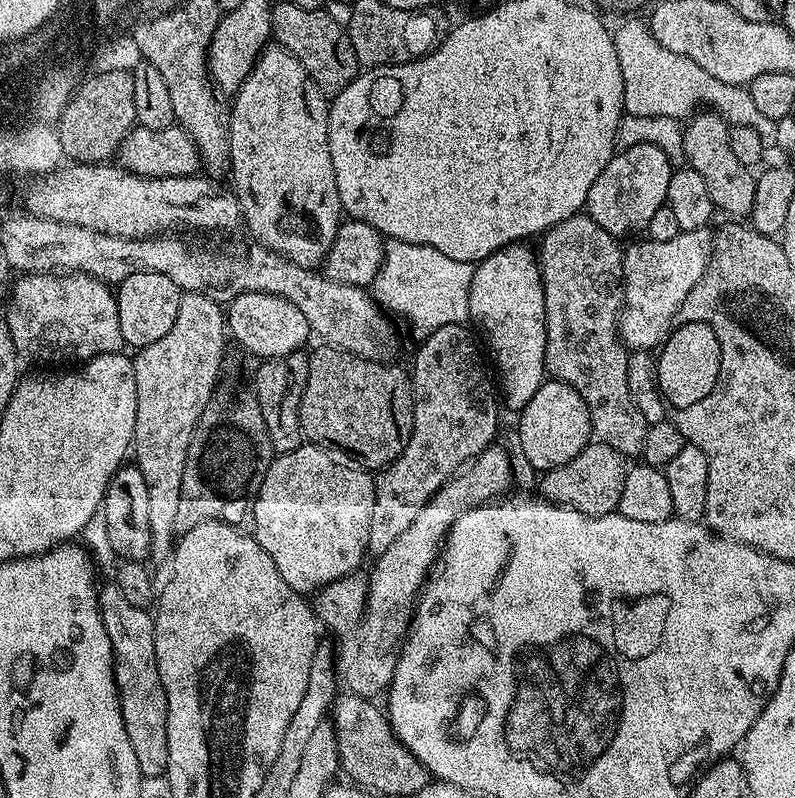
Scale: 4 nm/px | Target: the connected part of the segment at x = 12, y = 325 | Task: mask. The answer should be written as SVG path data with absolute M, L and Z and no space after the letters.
M34 272L19 277L20 281L12 288L12 305L6 309L8 329L17 353L32 360L45 360L45 365L60 366L63 360L87 362L102 354L121 351L125 347L122 326L118 326L118 306L116 293L102 280L87 276L84 272L49 274Z

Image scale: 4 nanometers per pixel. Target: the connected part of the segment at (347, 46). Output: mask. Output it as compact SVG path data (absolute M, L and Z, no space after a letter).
M276 2L272 5L272 35L275 43L285 48L310 74L310 78L323 92L325 97L337 96L361 71L362 66L357 62L354 46L348 37L348 29L338 22L325 10L302 10L302 6L290 6L287 2Z

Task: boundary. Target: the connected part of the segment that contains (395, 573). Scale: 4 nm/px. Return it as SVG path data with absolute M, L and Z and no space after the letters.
M499 446L488 448L482 454L478 454L463 470L456 473L452 479L446 481L430 498L422 510L418 510L418 518L410 522L410 527L402 533L402 538L390 546L383 554L375 557L376 565L368 572L368 601L364 616L358 627L343 637L344 645L338 648L334 656L336 675L339 683L344 684L353 696L376 698L391 684L396 669L396 657L408 635L408 625L412 623L412 614L416 607L416 601L423 589L424 581L433 571L434 565L441 559L444 540L452 528L452 523L466 510L477 508L480 504L487 504L497 498L503 497L513 487L512 468L509 453L503 452Z

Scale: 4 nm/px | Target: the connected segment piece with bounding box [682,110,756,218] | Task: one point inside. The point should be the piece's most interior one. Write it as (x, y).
(731, 186)

